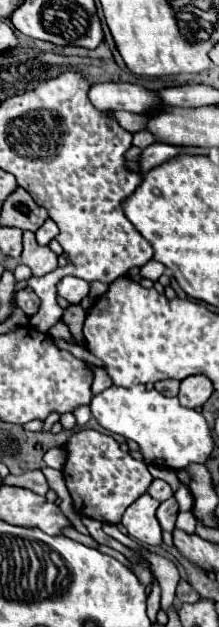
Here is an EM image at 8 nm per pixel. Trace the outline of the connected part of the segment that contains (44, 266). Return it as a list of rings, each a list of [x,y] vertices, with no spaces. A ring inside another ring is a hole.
[[[24,231],[24,251],[20,255],[20,261],[32,269],[34,275],[46,275],[58,267],[58,255],[50,251],[48,247],[38,245],[34,239],[36,235],[32,231]]]

